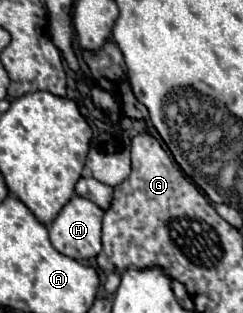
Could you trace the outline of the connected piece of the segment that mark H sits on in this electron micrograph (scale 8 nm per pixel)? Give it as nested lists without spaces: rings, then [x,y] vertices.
[[[74,195],[64,207],[62,211],[58,213],[58,217],[50,223],[50,241],[52,245],[66,257],[72,257],[72,259],[78,259],[78,261],[86,261],[90,257],[96,257],[102,249],[102,243],[100,243],[100,237],[102,237],[102,217],[104,217],[104,211],[80,197],[80,195]]]

